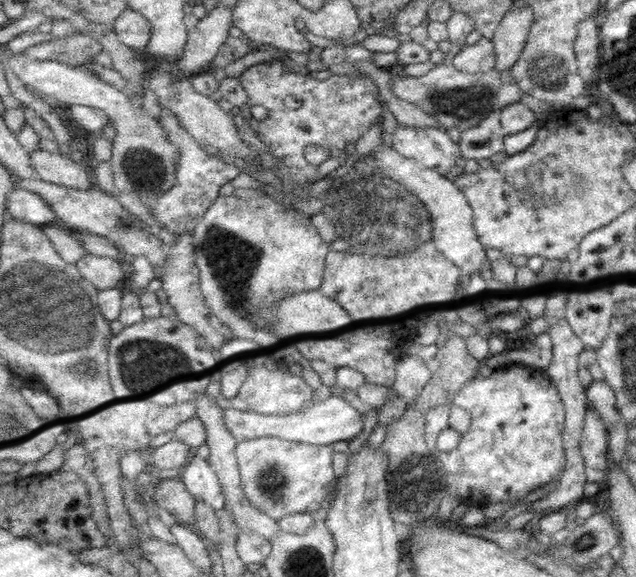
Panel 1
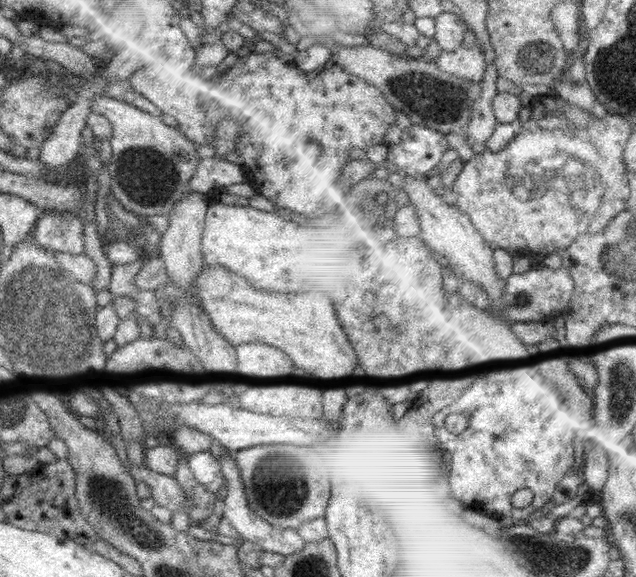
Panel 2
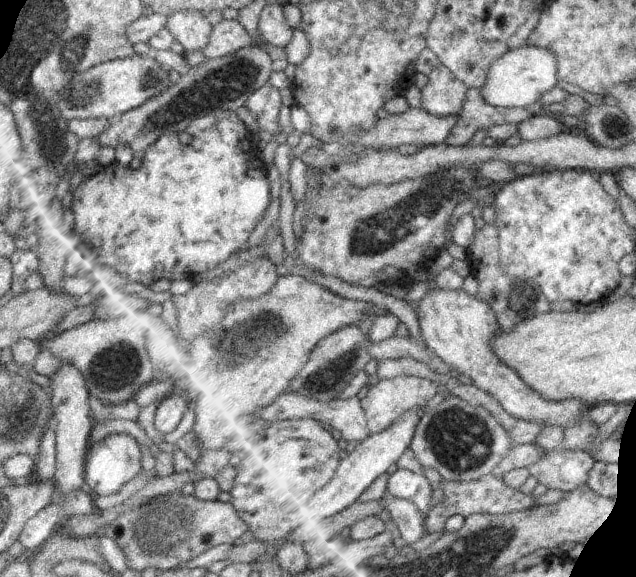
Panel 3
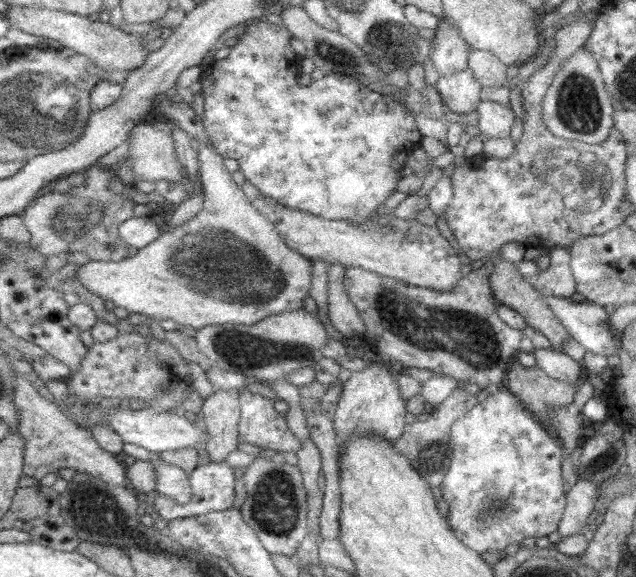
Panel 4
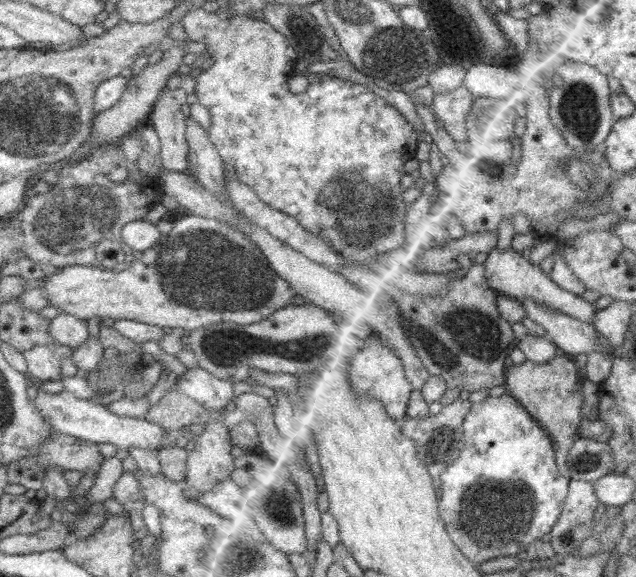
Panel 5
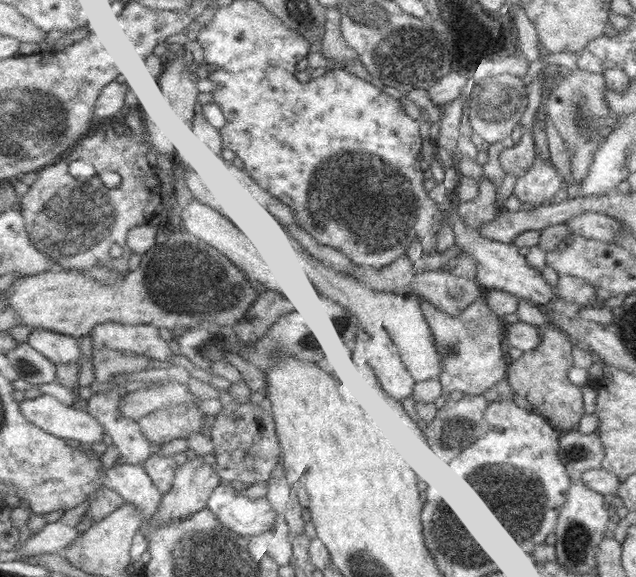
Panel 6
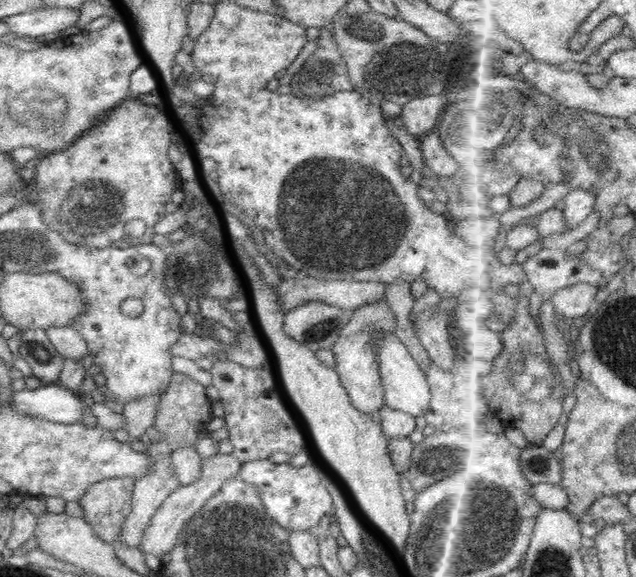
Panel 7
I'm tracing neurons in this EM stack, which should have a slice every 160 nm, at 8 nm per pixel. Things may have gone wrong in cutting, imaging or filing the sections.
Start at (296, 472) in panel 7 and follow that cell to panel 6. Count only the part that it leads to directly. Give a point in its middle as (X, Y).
(249, 518)

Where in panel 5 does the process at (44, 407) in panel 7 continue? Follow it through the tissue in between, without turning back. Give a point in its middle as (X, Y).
(75, 416)

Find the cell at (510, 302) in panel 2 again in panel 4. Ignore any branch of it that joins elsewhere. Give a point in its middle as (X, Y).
(557, 281)

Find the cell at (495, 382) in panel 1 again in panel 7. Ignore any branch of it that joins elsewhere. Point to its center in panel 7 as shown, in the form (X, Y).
(471, 520)

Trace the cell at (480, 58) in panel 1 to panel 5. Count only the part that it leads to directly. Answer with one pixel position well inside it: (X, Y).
(450, 108)

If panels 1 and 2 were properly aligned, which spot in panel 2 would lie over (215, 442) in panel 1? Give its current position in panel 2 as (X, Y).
(222, 442)

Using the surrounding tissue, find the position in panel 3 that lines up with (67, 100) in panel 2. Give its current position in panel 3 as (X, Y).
(11, 387)

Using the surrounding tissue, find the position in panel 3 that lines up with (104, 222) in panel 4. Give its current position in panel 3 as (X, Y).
(143, 429)

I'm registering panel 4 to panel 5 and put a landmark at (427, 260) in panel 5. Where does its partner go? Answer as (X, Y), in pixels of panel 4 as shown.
(424, 267)

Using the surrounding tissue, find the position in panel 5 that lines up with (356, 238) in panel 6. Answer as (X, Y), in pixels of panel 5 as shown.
(345, 245)

